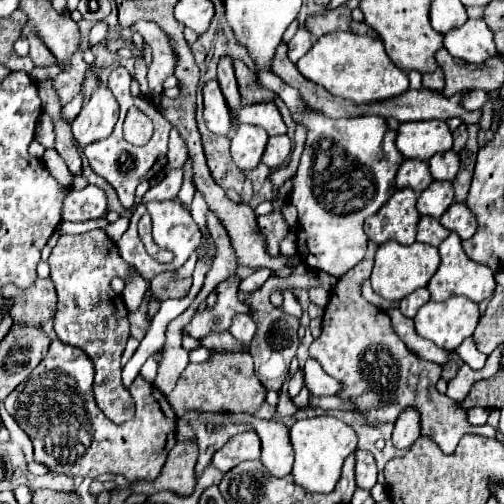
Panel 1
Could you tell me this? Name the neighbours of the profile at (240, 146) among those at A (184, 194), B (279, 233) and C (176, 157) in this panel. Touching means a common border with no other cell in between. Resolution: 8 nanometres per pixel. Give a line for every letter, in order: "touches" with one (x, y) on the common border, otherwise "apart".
A: apart
B: apart
C: apart

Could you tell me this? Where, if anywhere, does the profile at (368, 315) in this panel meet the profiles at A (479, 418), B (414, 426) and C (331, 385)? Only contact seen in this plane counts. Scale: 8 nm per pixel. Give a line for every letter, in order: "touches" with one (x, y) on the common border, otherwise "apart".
A: touches (473, 423)
B: touches (420, 416)
C: touches (327, 373)

